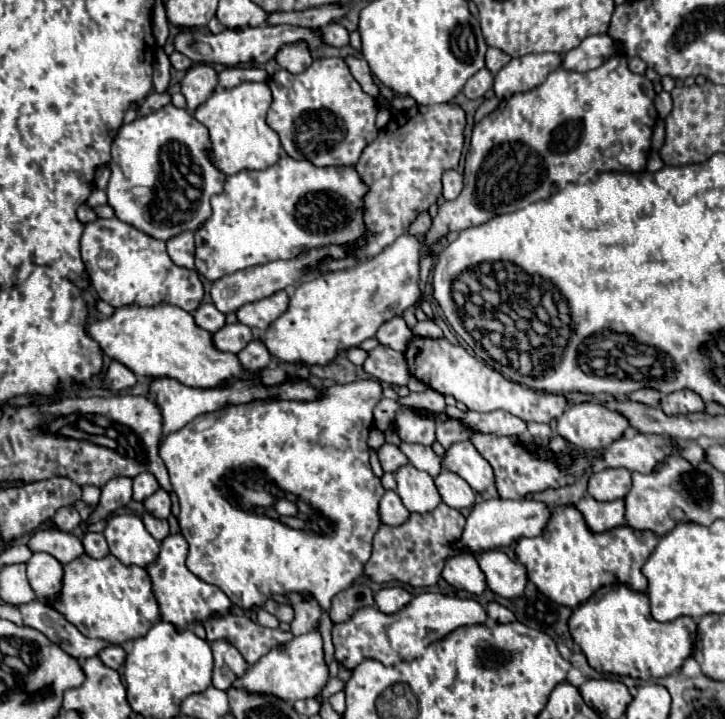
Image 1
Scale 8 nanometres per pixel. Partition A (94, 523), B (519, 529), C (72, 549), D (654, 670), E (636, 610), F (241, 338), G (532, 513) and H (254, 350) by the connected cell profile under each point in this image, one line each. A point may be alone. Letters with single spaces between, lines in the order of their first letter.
A
B G
C
D E
F
H

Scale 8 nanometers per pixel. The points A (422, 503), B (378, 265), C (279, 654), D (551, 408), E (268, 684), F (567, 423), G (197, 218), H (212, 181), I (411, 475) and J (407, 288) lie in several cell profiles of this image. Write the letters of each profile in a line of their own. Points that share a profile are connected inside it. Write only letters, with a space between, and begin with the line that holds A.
A I
B J
C E
D
F
G H

